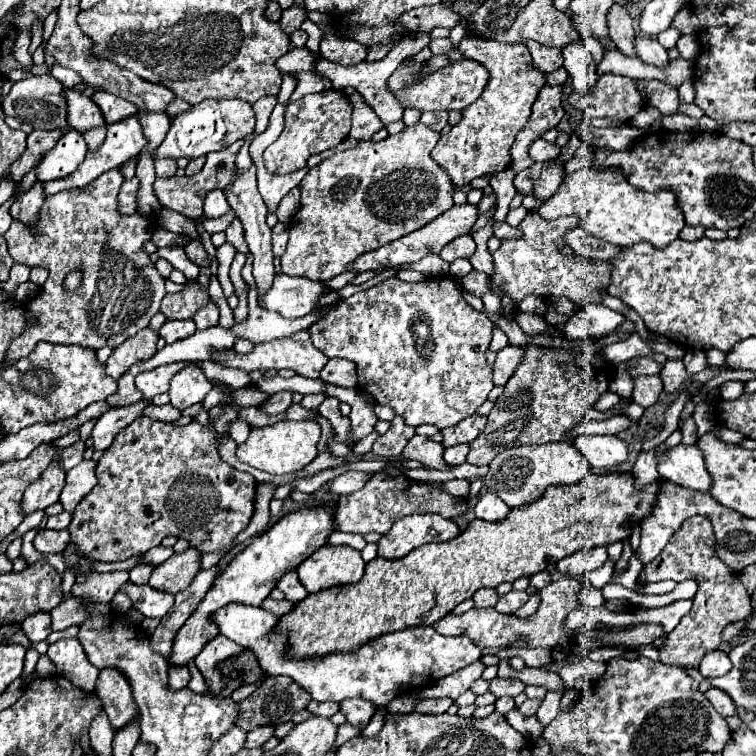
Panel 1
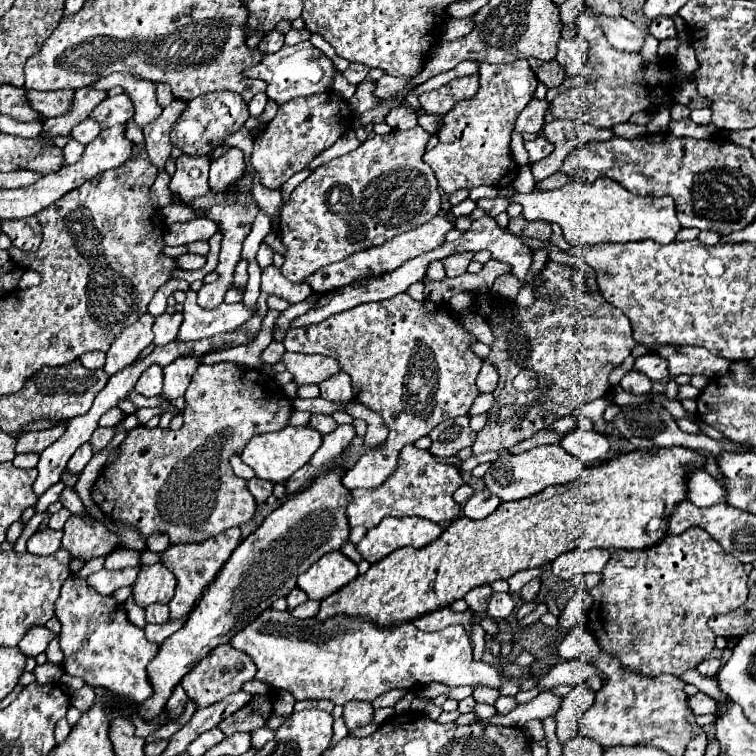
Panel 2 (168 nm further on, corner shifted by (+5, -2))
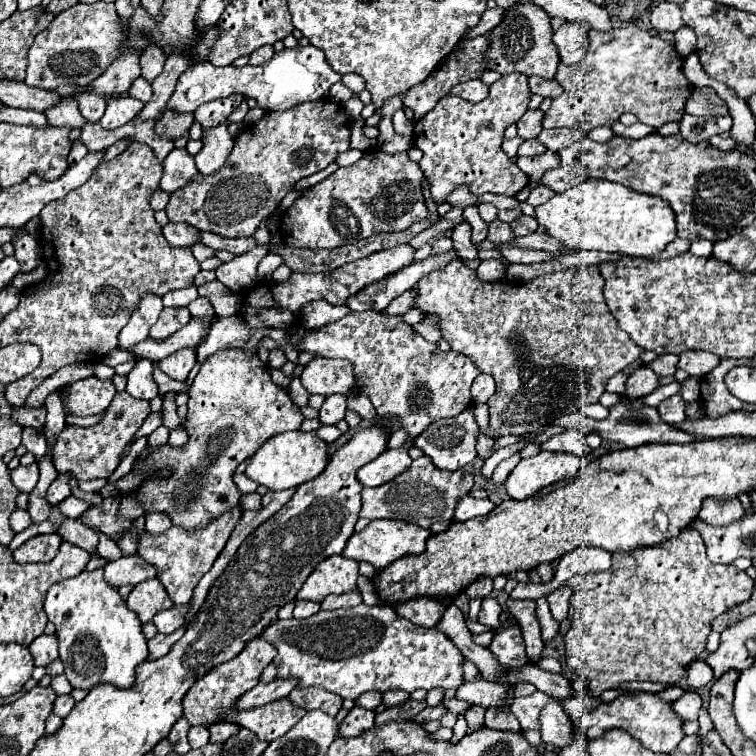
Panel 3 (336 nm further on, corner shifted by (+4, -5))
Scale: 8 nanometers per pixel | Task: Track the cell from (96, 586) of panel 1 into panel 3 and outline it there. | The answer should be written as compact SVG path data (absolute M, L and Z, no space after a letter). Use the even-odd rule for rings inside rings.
M139 555L121 557L121 559L105 565L105 581L113 587L137 585L151 577L155 577L155 567L145 563Z

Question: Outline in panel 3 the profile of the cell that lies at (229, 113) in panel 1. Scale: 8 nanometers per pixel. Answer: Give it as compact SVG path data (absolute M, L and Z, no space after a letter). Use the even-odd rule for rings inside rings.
M229 95L225 99L217 99L213 103L205 103L201 107L195 109L195 121L201 123L201 127L207 131L207 129L213 129L217 125L227 125L227 119L229 115L239 107L239 103L243 101L241 95Z

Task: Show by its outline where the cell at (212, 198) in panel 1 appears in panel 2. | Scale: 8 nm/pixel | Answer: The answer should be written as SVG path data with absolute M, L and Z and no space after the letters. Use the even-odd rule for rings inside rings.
M182 154L176 158L176 172L168 188L178 194L185 204L191 204L192 198L208 194L208 156L190 156Z

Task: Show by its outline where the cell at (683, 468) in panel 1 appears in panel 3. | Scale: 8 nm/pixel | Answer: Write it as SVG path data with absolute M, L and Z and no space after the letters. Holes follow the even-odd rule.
M735 497L733 501L713 501L705 499L701 505L699 517L709 525L729 525L745 515L741 501Z

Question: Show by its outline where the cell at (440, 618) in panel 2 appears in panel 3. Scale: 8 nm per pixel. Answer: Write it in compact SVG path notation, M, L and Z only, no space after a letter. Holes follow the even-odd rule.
M417 597L403 605L395 605L395 611L399 617L405 617L415 625L435 627L437 621L441 621L441 613L445 613L445 605L435 599Z

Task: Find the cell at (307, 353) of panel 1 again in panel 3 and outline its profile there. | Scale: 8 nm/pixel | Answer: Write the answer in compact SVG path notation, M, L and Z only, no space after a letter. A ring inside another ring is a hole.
M311 359L303 373L301 383L309 393L351 393L353 391L353 365L345 359Z

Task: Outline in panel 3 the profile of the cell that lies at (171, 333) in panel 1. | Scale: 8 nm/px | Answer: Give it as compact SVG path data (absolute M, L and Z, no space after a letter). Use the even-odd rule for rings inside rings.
M181 307L181 309L163 309L157 323L151 327L149 335L153 339L165 339L165 337L173 335L177 329L181 329L189 319L191 319L191 313L185 307Z

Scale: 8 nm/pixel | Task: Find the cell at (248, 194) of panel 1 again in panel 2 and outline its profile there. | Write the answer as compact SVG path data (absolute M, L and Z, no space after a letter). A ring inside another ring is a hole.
M228 148L228 152L210 162L210 188L226 190L236 178L244 174L244 152L240 148Z

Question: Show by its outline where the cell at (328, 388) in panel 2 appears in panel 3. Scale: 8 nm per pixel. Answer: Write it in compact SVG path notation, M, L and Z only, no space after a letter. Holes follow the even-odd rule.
M341 393L325 397L323 407L319 409L319 421L323 425L335 425L337 421L341 421L345 417L345 411L347 411L345 401L347 401L347 395L341 395Z

